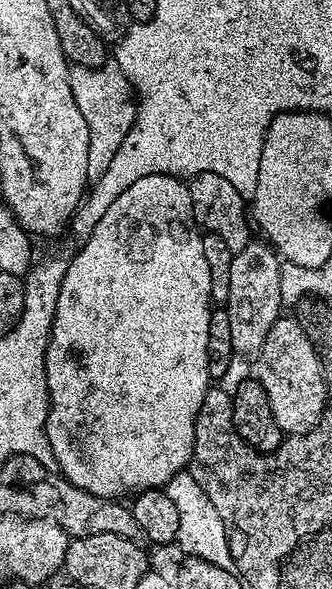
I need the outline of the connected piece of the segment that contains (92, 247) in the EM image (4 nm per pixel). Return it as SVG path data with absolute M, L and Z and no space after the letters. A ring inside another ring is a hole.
M151 174L150 176L139 178L139 182L135 182L135 186L127 186L127 190L123 190L123 194L119 194L119 198L115 198L115 202L111 202L111 206L107 206L107 214L103 214L103 218L99 218L95 230L91 230L91 234L84 237L82 244L85 245L83 245L73 257L68 257L65 265L65 273L63 274L63 282L59 286L59 306L55 306L55 322L51 326L49 345L47 346L47 358L45 359L47 390L49 391L49 417L47 418L45 433L47 434L49 445L53 451L53 459L56 467L59 469L61 475L64 476L73 487L79 490L87 490L96 496L102 496L108 500L115 500L125 498L125 495L128 497L130 494L143 492L147 488L160 488L168 484L169 479L172 478L175 473L186 471L189 460L193 457L195 422L197 421L199 410L203 406L203 398L209 393L211 387L209 371L207 370L207 326L209 325L209 313L211 311L211 266L207 266L207 257L203 254L202 235L202 229L199 227L198 221L193 215L188 183L186 183L184 179L176 176Z

